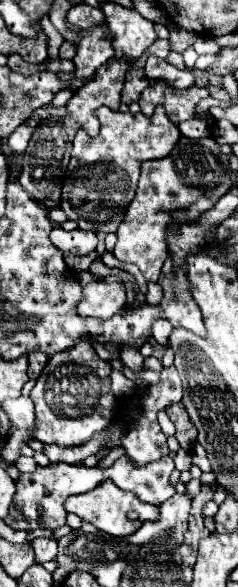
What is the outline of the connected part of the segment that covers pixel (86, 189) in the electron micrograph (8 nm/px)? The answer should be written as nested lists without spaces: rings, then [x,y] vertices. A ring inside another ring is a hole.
[[[157,106],[155,114],[151,118],[147,118],[143,114],[131,114],[131,112],[123,114],[123,112],[111,112],[109,108],[101,108],[101,132],[99,132],[99,136],[91,138],[83,130],[79,130],[75,136],[71,162],[73,162],[73,166],[79,166],[79,168],[93,166],[93,164],[111,164],[111,172],[99,172],[97,176],[91,176],[89,180],[77,180],[75,182],[77,194],[69,194],[73,188],[69,188],[69,180],[65,180],[61,208],[69,214],[71,220],[83,218],[87,222],[95,222],[99,210],[109,210],[115,216],[113,216],[113,220],[107,220],[107,222],[113,224],[113,232],[115,232],[117,224],[121,224],[121,220],[125,216],[127,204],[135,196],[141,162],[151,160],[151,158],[165,158],[171,152],[171,148],[177,144],[179,136],[181,136],[179,128],[173,122],[169,122],[163,106]],[[85,204],[91,206],[93,214],[81,216],[75,210],[75,208],[81,208]]]

